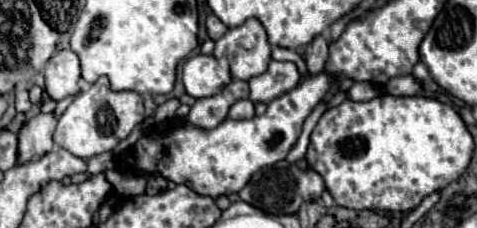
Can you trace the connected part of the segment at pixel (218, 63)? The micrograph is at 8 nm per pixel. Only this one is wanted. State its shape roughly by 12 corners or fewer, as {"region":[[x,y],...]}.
{"region":[[196,54],[182,82],[194,98],[214,96],[232,80],[228,60]]}

